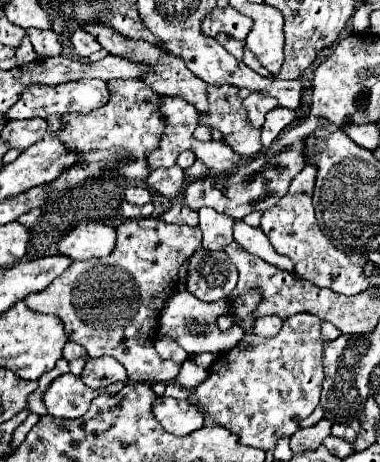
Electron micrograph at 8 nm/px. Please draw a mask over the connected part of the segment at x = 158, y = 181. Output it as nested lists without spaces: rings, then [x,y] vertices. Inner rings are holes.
[[[177,164],[171,168],[157,168],[149,174],[149,178],[145,180],[145,184],[159,192],[161,196],[173,200],[183,192],[183,184],[185,184],[185,176],[183,176],[183,168],[179,168]]]

